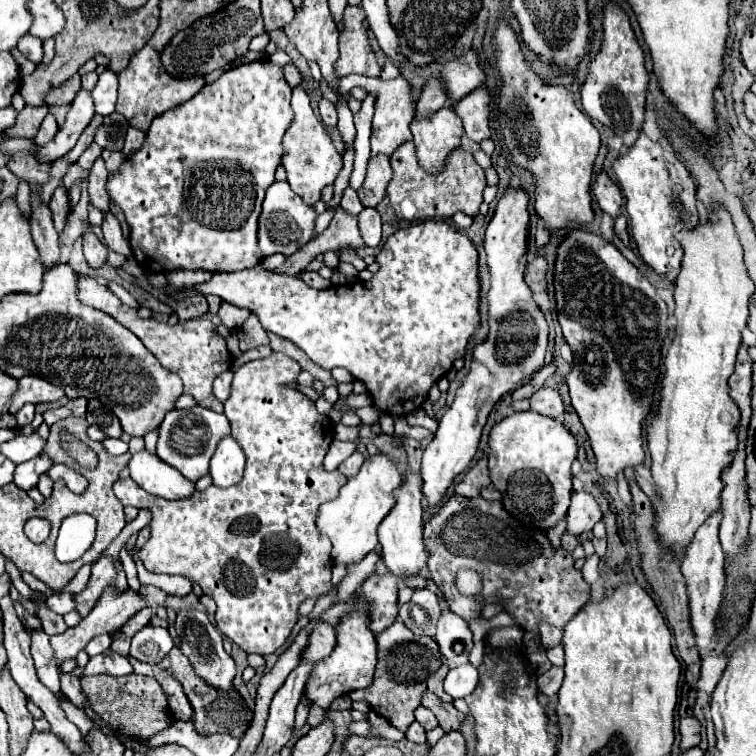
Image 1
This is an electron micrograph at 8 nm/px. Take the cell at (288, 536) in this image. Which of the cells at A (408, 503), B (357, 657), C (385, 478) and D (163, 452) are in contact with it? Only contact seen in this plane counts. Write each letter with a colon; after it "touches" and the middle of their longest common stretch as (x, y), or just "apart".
A: apart
B: apart
C: touches (319, 528)
D: touches (228, 421)

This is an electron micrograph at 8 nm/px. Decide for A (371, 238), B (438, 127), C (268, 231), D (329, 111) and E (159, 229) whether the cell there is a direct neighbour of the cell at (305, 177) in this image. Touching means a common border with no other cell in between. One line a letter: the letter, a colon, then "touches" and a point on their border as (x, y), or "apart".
A: apart
B: apart
C: touches (298, 194)
D: touches (321, 119)
E: touches (288, 126)

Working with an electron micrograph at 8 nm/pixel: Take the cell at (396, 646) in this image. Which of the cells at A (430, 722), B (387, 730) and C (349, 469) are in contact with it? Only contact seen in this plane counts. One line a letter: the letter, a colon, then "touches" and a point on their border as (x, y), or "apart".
A: touches (414, 710)
B: touches (387, 720)
C: apart

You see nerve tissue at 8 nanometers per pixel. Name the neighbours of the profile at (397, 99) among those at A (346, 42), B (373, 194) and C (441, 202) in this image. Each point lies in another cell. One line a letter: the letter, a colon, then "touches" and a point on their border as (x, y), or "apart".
A: touches (359, 74)
B: touches (381, 153)
C: touches (399, 147)

